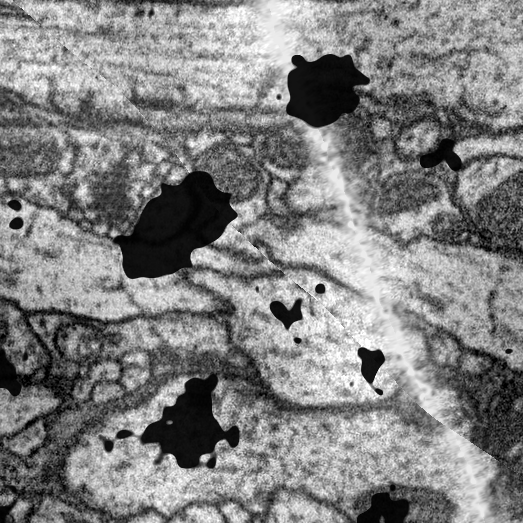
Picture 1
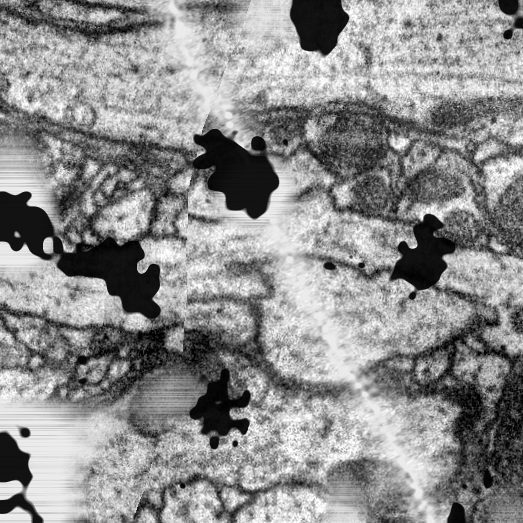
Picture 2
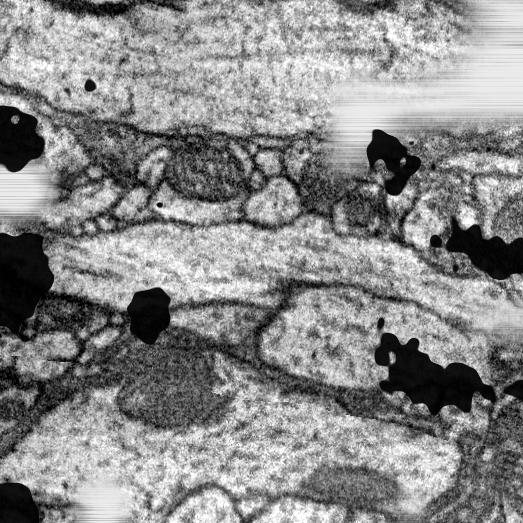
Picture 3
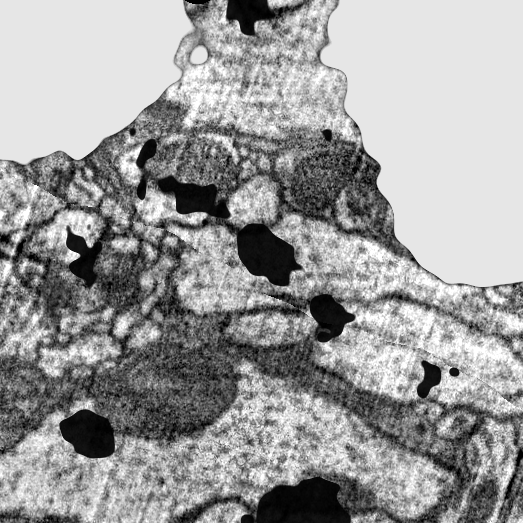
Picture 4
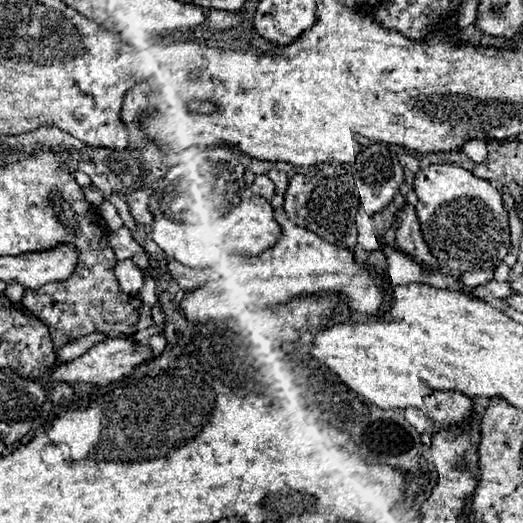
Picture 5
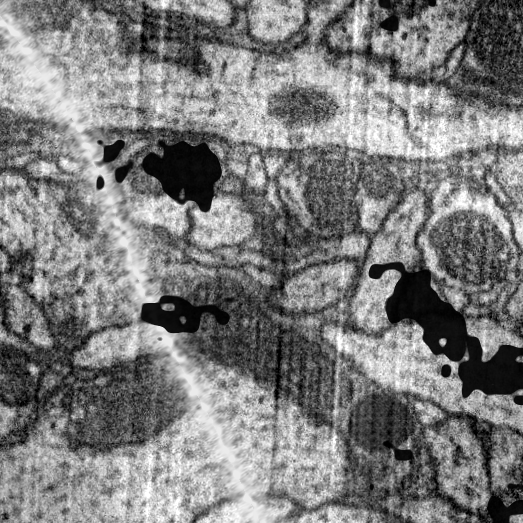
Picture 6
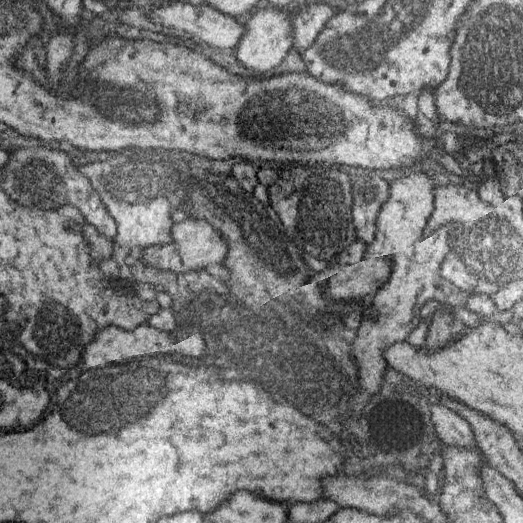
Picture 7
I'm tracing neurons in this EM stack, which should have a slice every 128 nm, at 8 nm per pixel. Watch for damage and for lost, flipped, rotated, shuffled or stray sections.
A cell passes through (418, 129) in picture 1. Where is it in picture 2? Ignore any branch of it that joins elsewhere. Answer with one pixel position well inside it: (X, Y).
(421, 156)

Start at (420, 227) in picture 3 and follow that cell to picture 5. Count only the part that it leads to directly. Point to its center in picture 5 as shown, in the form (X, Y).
(463, 219)

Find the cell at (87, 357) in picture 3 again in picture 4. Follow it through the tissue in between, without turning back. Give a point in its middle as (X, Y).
(146, 331)

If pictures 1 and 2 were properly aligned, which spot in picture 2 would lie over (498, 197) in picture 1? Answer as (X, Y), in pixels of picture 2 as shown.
(513, 196)

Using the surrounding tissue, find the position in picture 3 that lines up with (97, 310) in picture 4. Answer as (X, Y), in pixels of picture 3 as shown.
(67, 302)

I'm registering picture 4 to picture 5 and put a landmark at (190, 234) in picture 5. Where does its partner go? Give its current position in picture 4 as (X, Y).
(161, 204)

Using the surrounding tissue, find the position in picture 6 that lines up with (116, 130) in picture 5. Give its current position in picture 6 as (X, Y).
(101, 98)

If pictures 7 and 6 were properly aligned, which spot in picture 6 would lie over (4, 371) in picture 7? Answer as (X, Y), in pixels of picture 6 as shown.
(22, 374)

